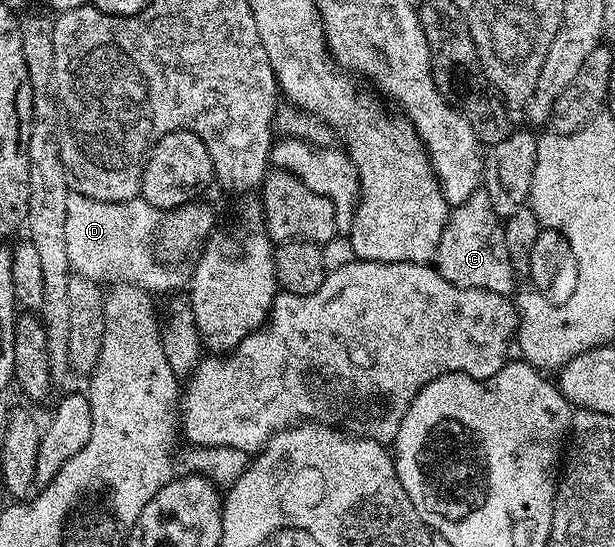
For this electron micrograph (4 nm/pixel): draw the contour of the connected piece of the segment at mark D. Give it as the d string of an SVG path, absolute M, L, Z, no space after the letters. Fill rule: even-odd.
M78 193L68 194L67 197L67 212L65 213L65 249L69 253L69 261L71 262L71 270L76 275L84 275L89 277L100 285L111 285L116 281L126 281L128 283L138 283L149 293L171 293L171 266L170 262L158 263L155 260L155 243L157 247L157 236L161 231L161 211L160 208L153 206L142 197L129 199L123 203L106 203L100 199L91 199L88 195L80 195Z

